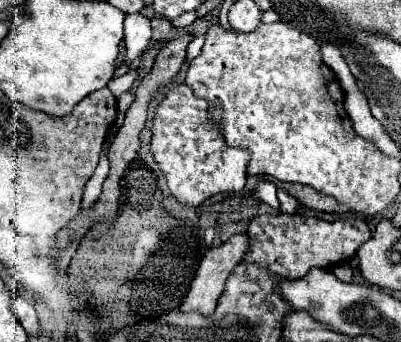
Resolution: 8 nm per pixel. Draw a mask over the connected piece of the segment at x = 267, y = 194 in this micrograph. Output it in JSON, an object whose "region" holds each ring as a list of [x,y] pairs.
{"region":[[[257,181],[257,185],[253,187],[253,193],[255,193],[255,197],[259,197],[261,201],[265,201],[267,205],[271,205],[271,207],[275,207],[275,209],[279,209],[279,201],[277,201],[277,195],[275,195],[275,185],[271,183],[271,181]]]}

